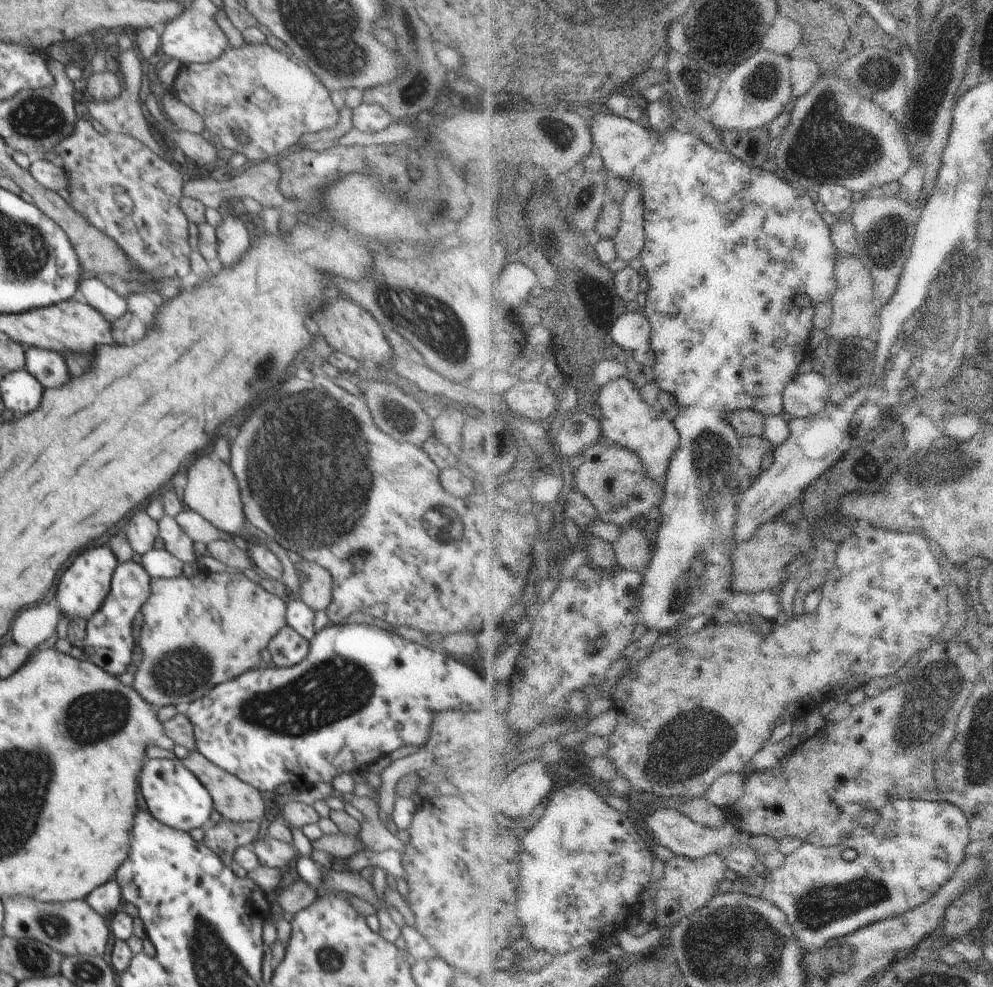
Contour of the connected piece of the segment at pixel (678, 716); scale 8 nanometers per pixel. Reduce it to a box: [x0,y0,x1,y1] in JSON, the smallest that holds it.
[608,526,948,800]

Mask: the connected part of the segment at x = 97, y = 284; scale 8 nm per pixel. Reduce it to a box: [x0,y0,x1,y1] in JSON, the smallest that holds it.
[78,277,128,322]

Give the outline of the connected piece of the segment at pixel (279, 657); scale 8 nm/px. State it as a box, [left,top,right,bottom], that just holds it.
[268,625,310,667]

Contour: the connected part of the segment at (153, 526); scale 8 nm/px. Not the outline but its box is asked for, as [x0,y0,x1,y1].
[125,510,159,555]

